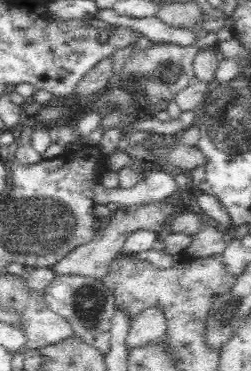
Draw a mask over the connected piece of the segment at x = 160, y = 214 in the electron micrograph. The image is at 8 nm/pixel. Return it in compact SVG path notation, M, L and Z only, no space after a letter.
M165 199L163 202L154 202L148 205L135 205L132 207L119 207L108 219L105 227L101 228L95 235L94 239L83 246L77 247L71 251L63 260L59 260L52 271L56 276L61 275L82 275L83 277L91 277L93 279L102 279L110 268L110 263L122 256L124 243L127 237L133 231L139 229L147 229L158 233L161 231L162 225L167 223L173 215L175 215L178 205L171 199Z

